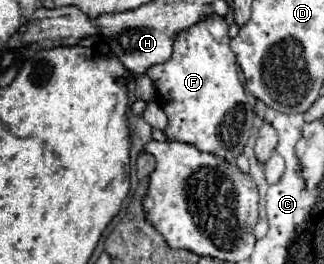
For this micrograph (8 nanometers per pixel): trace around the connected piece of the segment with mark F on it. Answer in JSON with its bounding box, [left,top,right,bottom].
[145,16,255,162]

